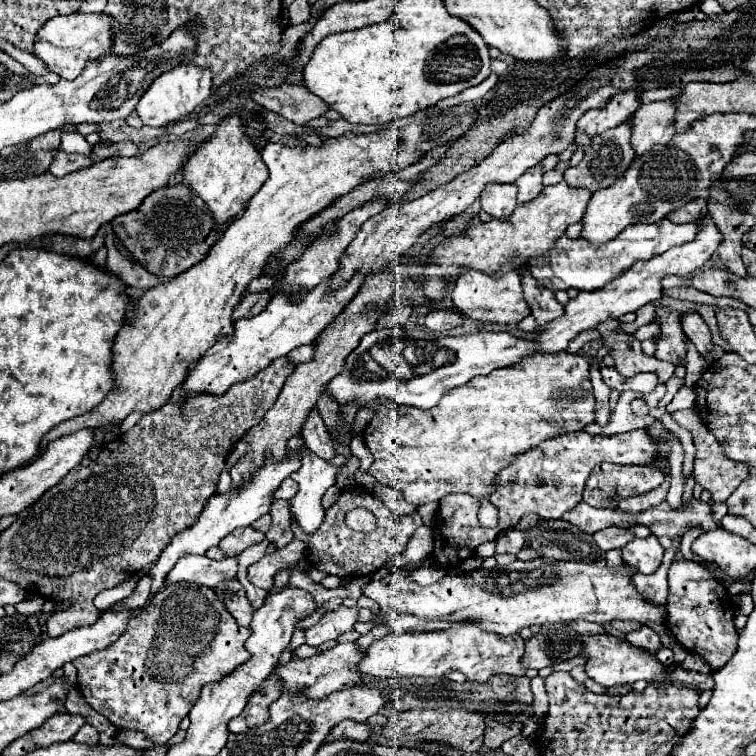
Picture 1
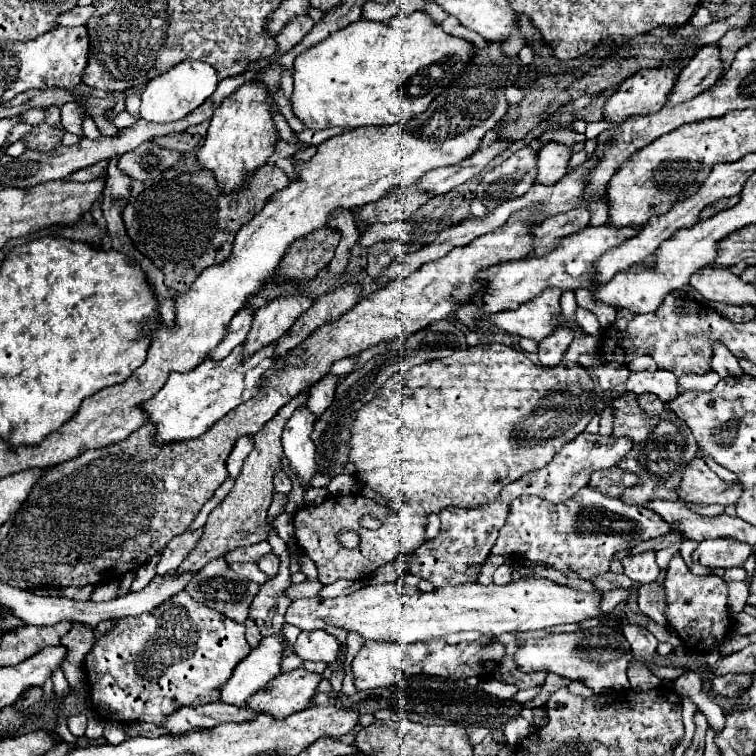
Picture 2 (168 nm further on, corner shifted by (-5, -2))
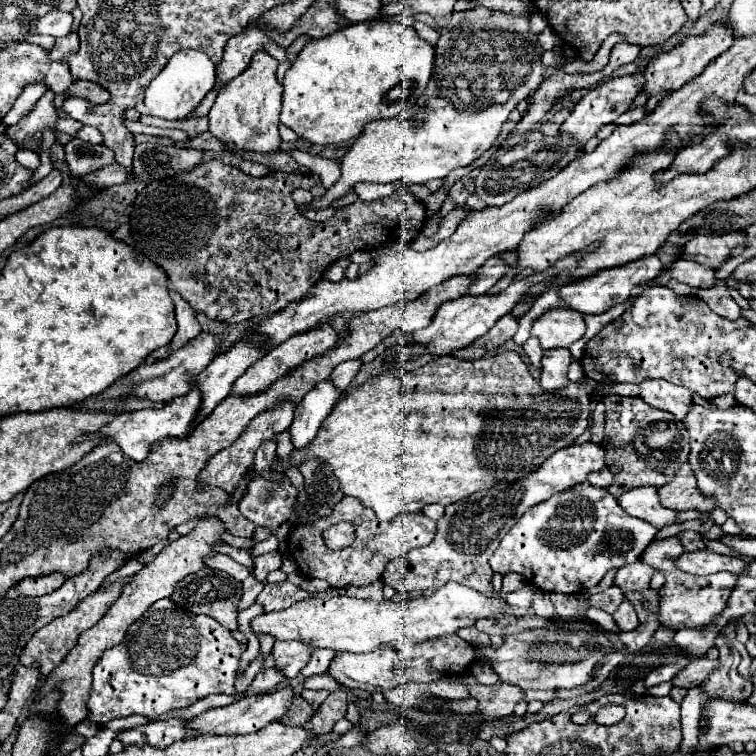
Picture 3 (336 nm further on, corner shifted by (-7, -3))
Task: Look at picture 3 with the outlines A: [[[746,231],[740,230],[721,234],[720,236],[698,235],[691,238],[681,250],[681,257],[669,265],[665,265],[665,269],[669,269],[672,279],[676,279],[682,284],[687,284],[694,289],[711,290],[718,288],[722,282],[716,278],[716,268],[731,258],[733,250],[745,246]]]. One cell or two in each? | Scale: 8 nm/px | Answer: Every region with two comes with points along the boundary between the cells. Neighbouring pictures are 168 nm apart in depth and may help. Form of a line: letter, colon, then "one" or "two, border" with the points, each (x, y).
A: two, border (681, 257), (698, 261), (714, 269)

